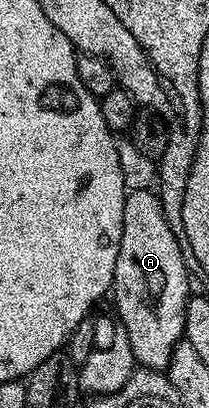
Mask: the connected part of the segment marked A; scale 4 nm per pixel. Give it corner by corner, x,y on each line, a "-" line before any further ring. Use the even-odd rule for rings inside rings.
135,189
127,192
126,202
124,203
124,231
120,235
120,251
116,255
116,271
114,272
114,283
112,286
112,298
114,297
114,305
118,308
117,320
128,331
128,343
134,352
134,360
141,368
156,369
159,371
165,370
166,366
170,364
170,356
174,350
174,346
184,337
184,315
183,311
186,309
186,302
191,296
190,290
192,278
186,272
186,264
184,263
184,255
180,251
180,241
176,239
176,235
172,235
172,227
168,227
168,223
164,219
164,207
162,201
159,199
157,192
150,189

